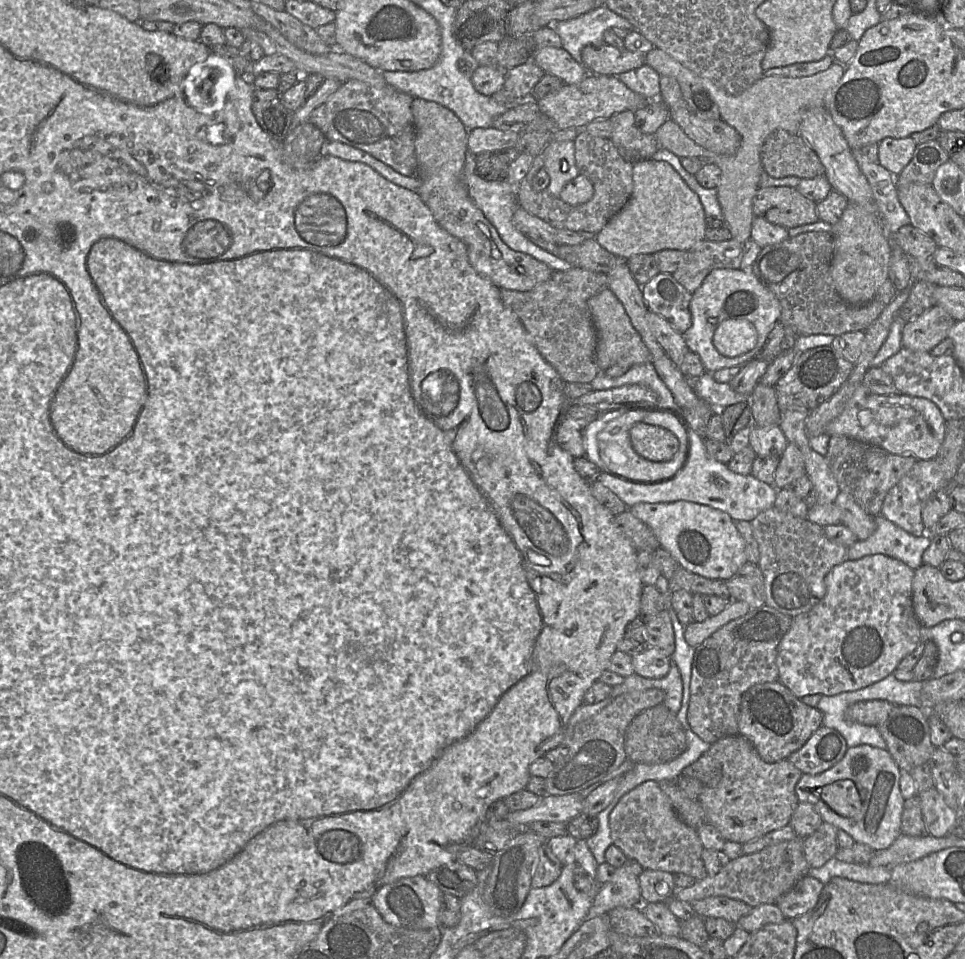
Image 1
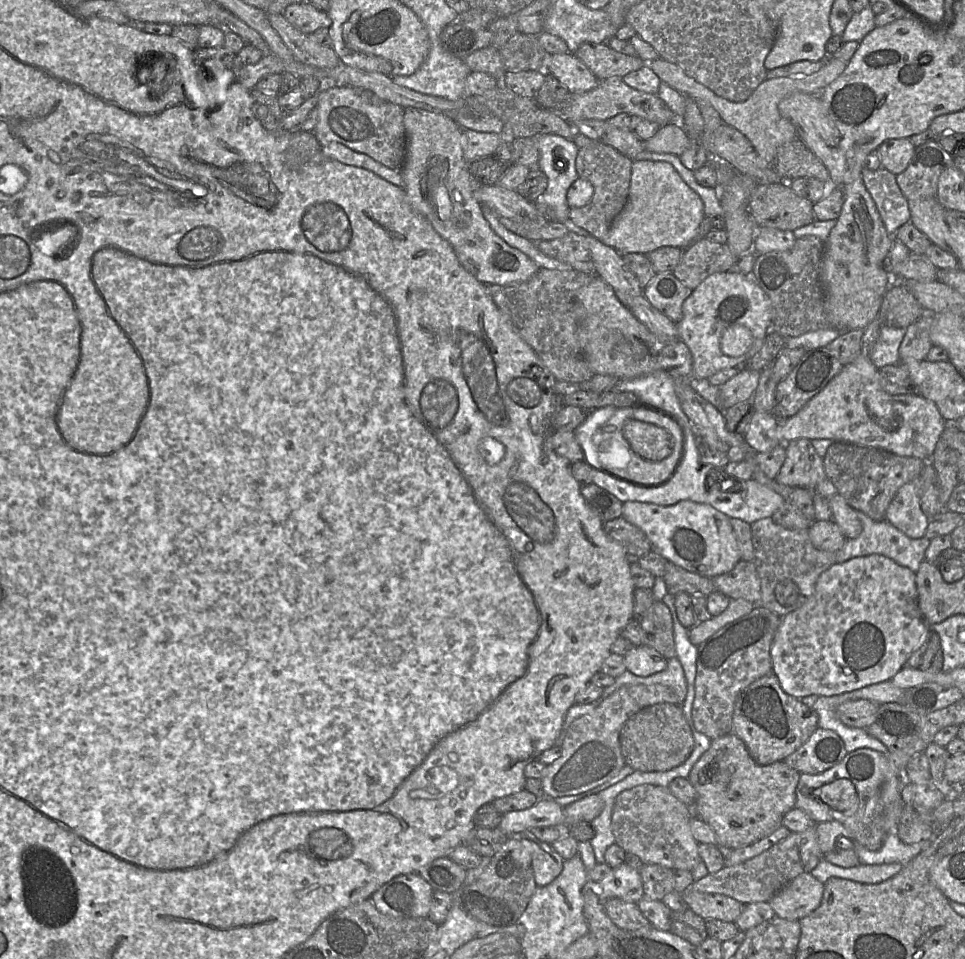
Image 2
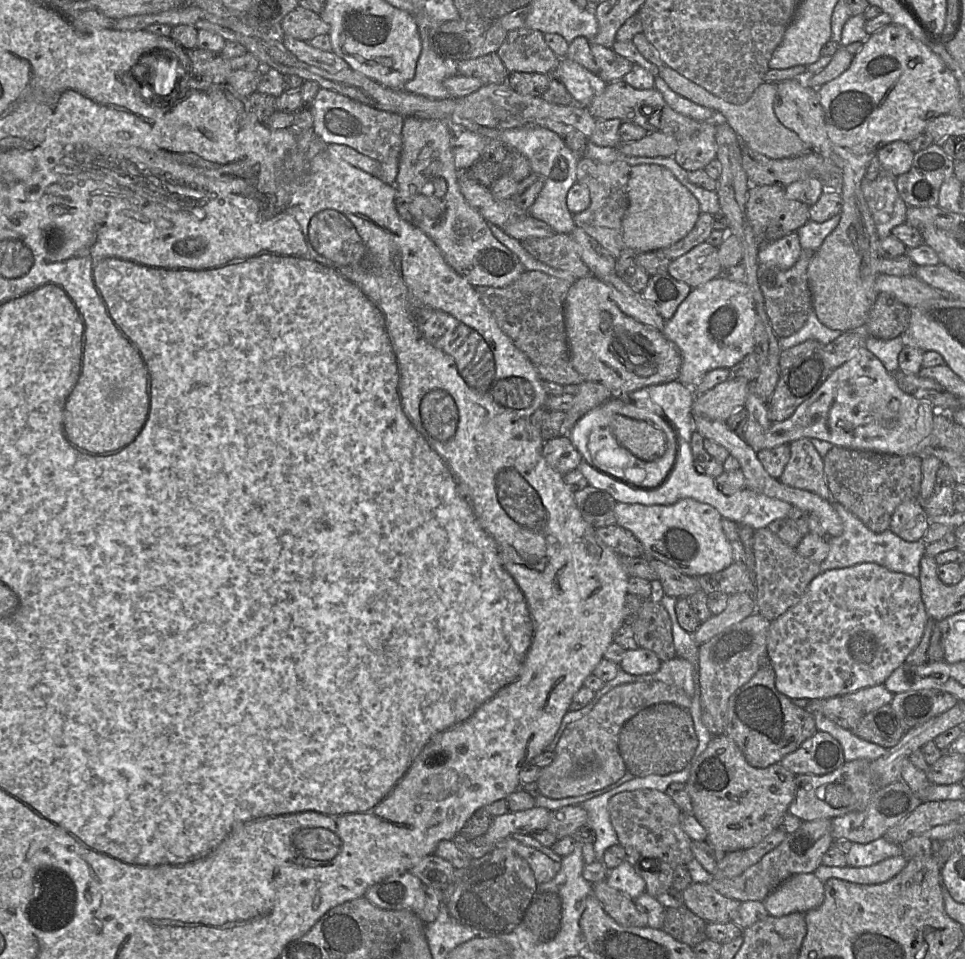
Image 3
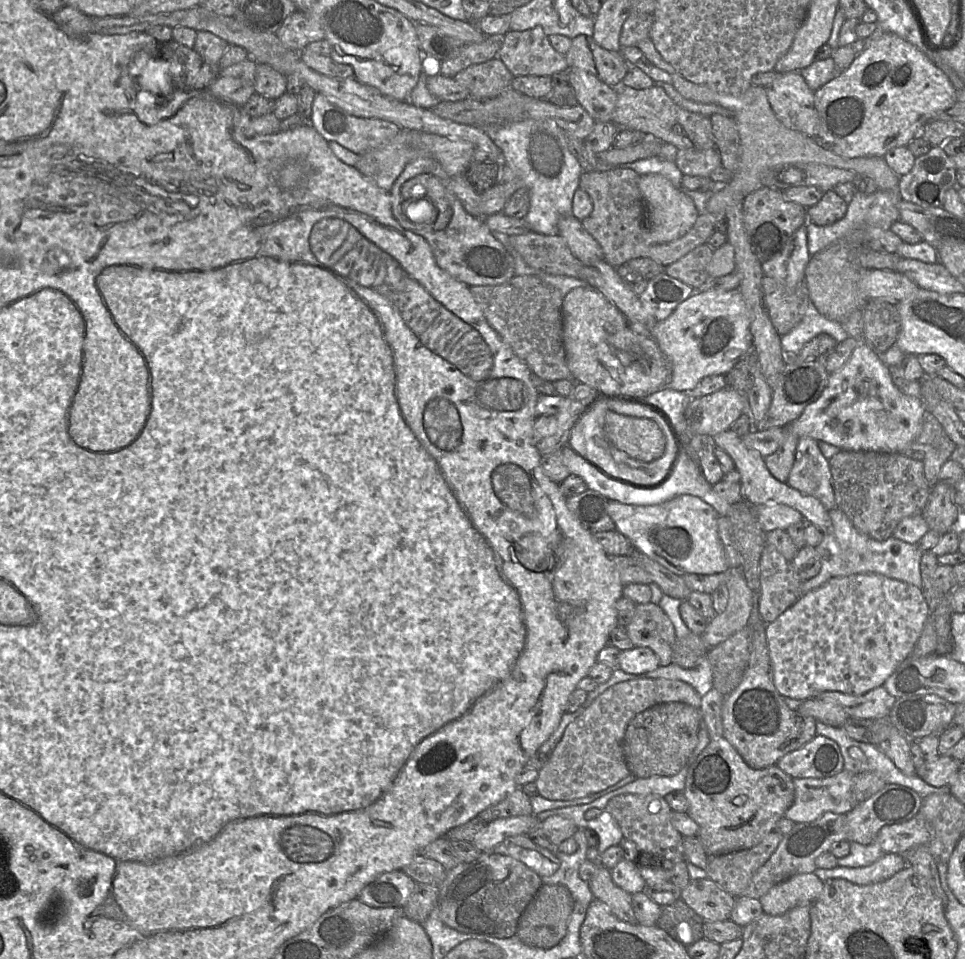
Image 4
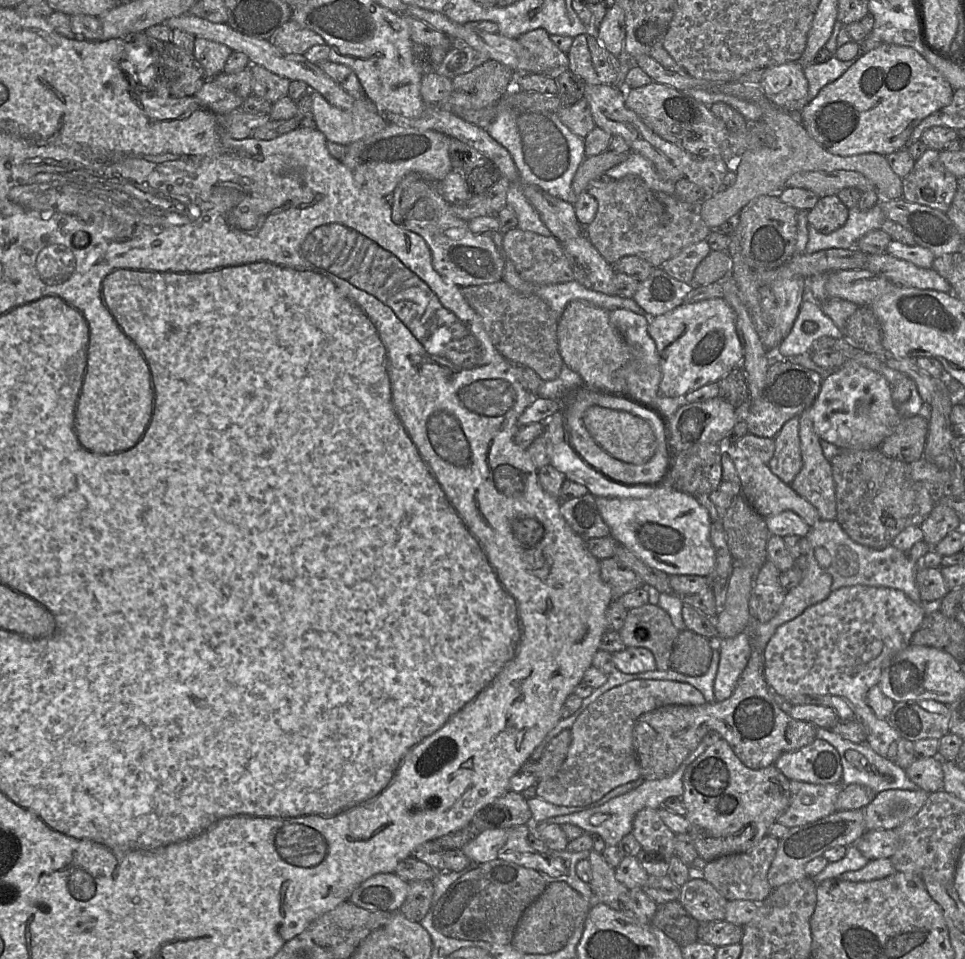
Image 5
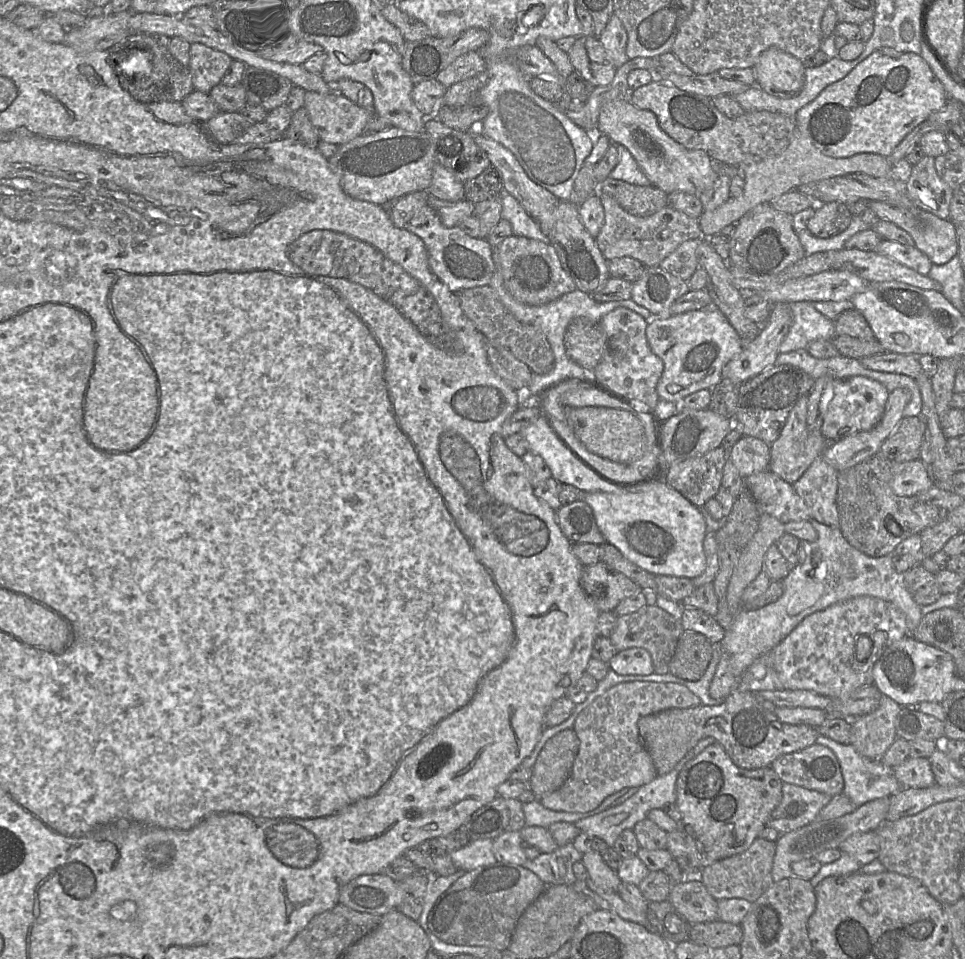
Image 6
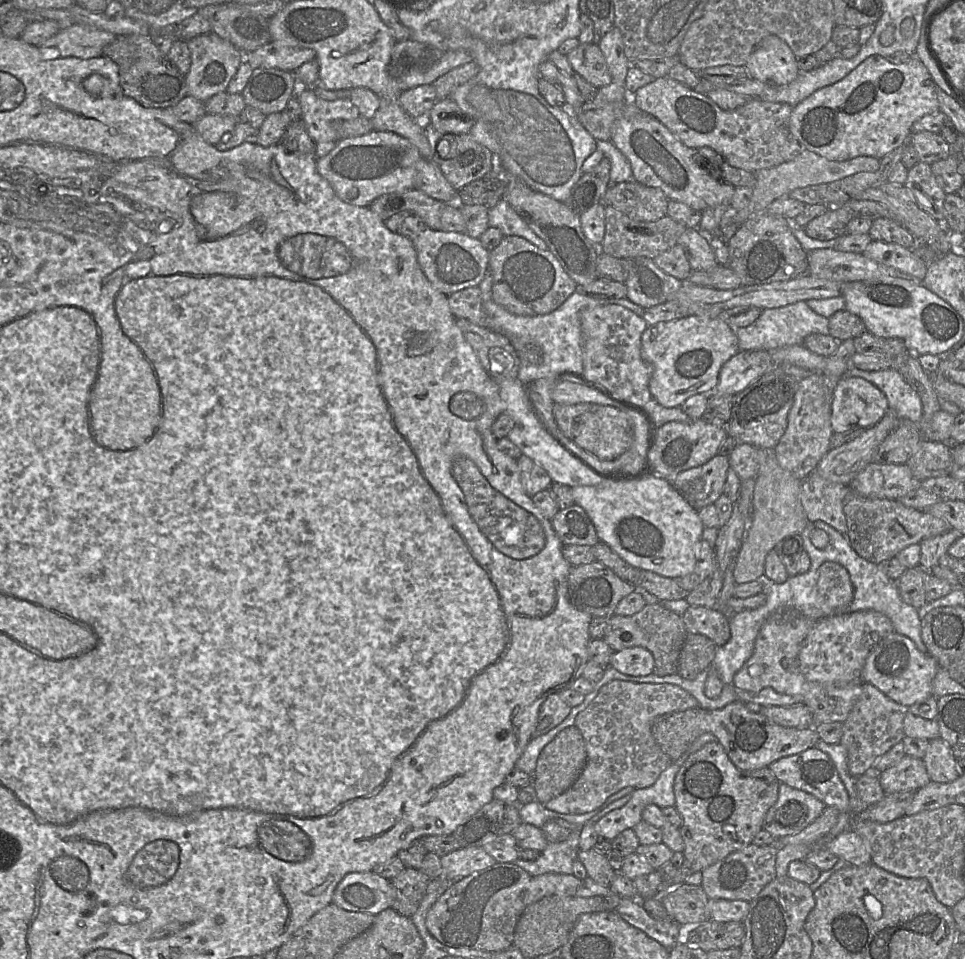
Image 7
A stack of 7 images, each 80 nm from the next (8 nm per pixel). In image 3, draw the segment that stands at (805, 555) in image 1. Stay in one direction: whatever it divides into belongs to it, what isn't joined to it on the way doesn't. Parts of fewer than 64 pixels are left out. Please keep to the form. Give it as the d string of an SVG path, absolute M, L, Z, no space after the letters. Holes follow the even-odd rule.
M767 527L755 530L753 552L756 612L770 621L798 604L811 581L822 573L820 563L799 555Z

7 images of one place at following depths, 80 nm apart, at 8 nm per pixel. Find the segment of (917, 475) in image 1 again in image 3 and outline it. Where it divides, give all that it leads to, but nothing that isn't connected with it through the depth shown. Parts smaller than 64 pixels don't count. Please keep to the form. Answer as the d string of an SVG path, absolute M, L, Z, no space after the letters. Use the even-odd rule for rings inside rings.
M919 499L907 500L893 512L889 530L905 541L916 542L922 538L930 521Z

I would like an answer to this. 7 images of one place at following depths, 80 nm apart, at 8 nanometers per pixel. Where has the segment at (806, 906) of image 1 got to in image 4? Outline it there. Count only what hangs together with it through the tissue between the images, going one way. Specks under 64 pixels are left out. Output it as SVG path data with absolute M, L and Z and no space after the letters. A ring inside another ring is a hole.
M814 873L797 874L772 887L759 901L765 914L782 915L797 906L811 905L823 885Z

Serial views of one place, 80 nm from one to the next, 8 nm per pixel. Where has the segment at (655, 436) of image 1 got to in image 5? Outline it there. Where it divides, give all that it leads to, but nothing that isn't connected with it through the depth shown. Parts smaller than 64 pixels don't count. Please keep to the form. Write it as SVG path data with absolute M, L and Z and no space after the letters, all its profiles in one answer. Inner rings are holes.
M591 406L583 414L583 422L594 441L616 459L643 464L653 457L656 438L647 421L625 411Z

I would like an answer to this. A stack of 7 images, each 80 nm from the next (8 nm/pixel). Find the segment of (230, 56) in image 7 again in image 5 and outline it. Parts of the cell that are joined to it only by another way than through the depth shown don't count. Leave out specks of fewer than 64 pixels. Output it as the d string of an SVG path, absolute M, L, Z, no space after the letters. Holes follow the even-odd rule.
M196 38L193 56L203 70L206 80L212 80L223 72L232 50L220 43Z

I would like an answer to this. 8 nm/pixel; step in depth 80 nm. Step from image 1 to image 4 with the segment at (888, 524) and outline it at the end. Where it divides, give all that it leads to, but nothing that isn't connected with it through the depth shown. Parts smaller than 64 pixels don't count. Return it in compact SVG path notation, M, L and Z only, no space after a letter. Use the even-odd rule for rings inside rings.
M838 507L830 510L829 515L832 527L824 532L821 543L816 546L821 556L821 570L815 577L802 583L800 596L821 587L832 578L863 573L880 574L922 588L920 560L924 552L916 544L906 543L893 536L884 541L874 540L858 532Z

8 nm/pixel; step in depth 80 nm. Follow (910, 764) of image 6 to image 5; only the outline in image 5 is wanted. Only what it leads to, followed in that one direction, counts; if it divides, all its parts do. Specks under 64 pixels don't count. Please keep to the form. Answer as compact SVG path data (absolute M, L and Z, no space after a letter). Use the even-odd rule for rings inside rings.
M939 757L918 758L905 769L908 778L929 793L943 789L943 760Z

